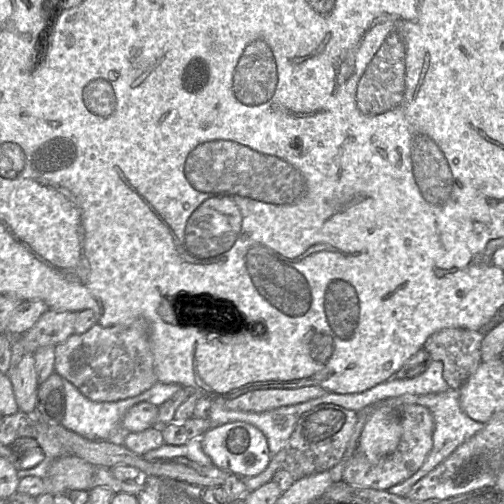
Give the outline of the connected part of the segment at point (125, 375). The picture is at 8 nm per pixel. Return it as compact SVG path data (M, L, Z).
M138 318L130 325L111 327L96 323L87 332L74 333L55 346L55 372L71 382L84 396L94 402L114 402L138 396L158 382L149 336L150 324L145 318Z

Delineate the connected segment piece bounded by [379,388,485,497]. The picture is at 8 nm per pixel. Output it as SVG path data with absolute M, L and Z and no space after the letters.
M452 388L441 393L427 395L403 394L398 397L384 400L379 404L387 404L396 408L401 408L406 404L421 405L428 408L434 418L435 429L433 432L433 446L424 463L414 475L387 490L392 494L401 497L406 497L406 495L415 483L417 483L420 479L422 479L430 471L432 471L436 466L438 466L442 461L444 461L448 456L450 456L458 446L460 446L465 441L474 436L476 433L481 431L485 425L471 419L466 413L464 413L460 406L459 390Z

